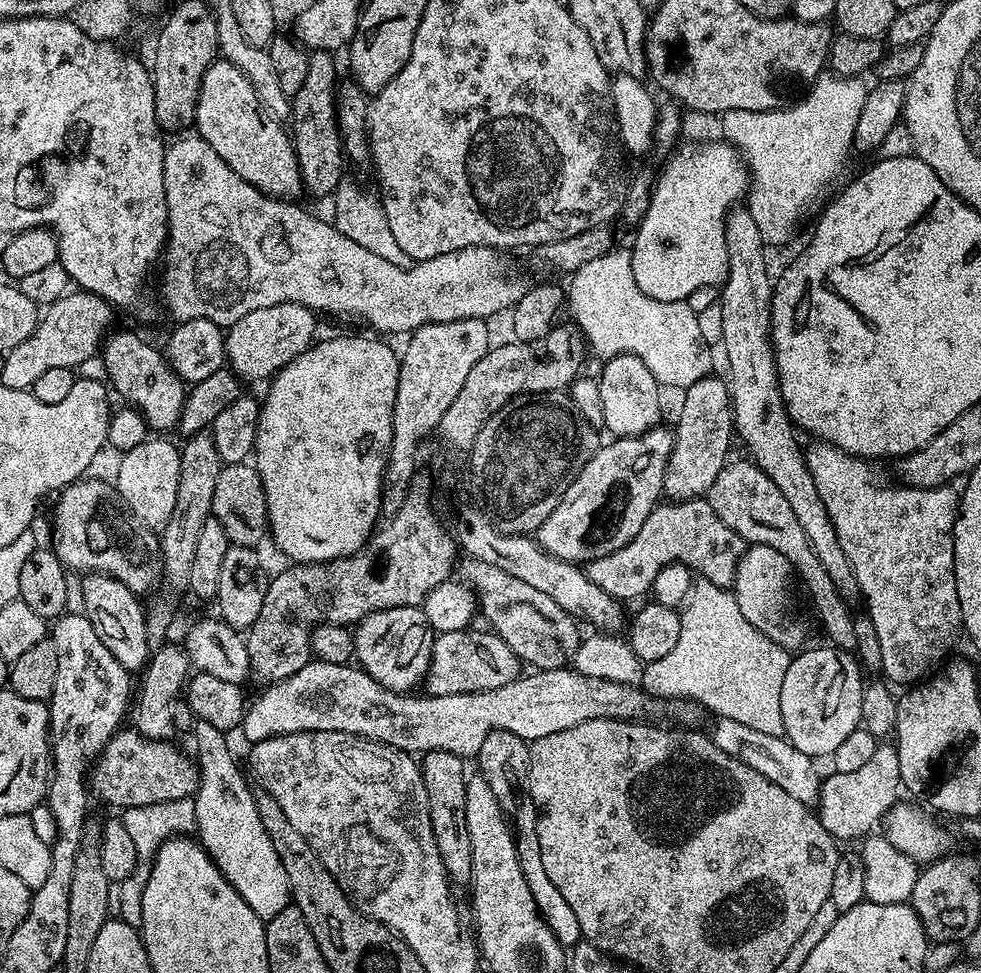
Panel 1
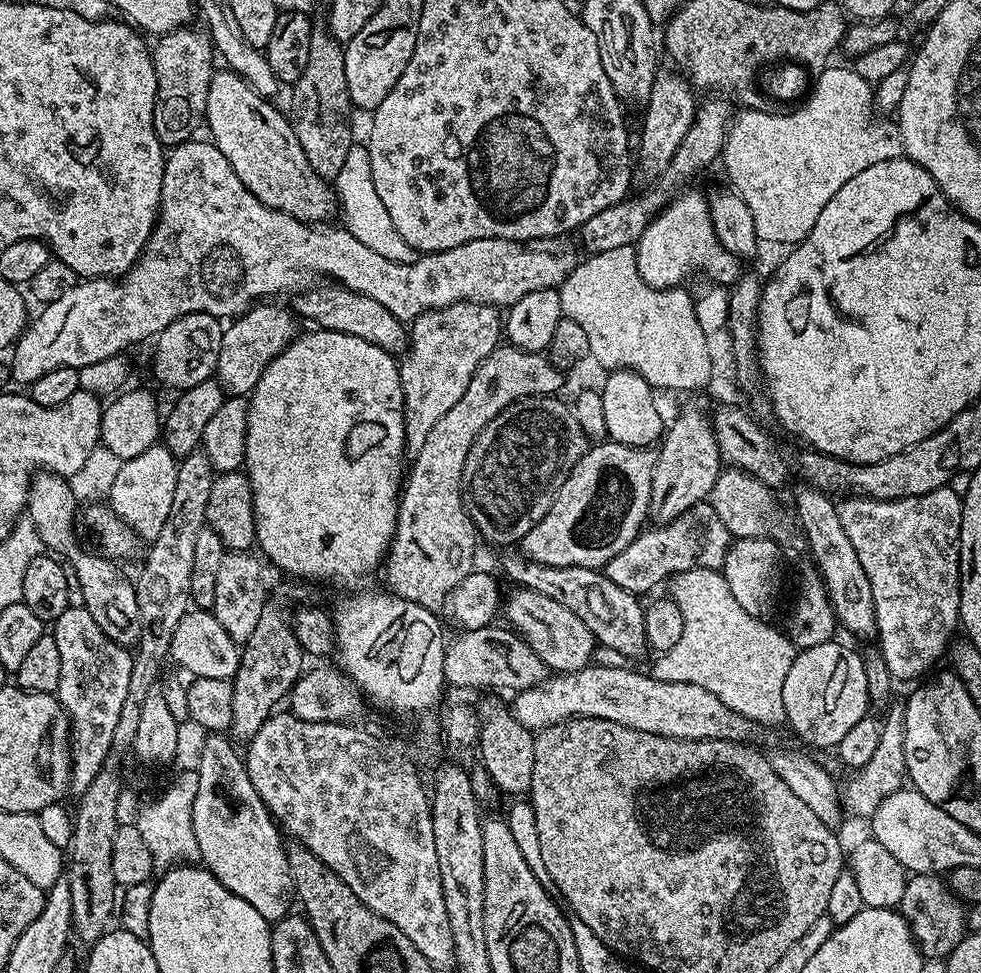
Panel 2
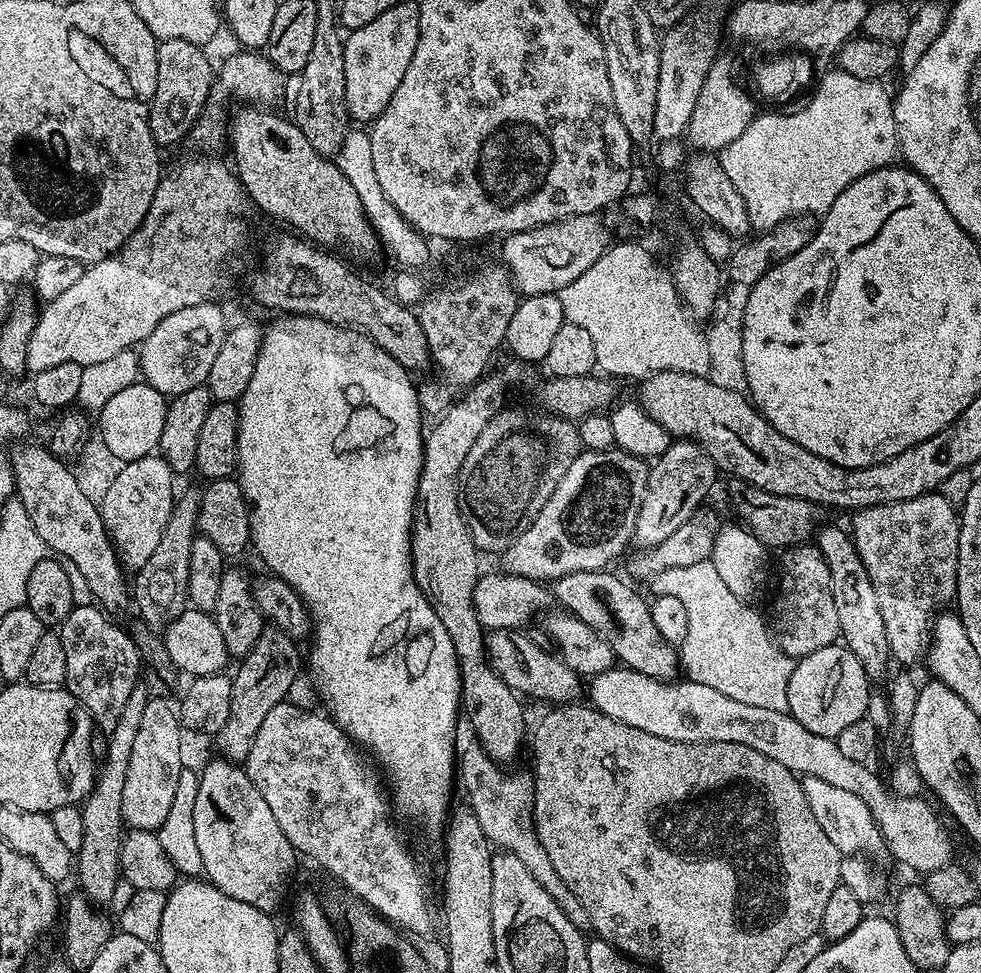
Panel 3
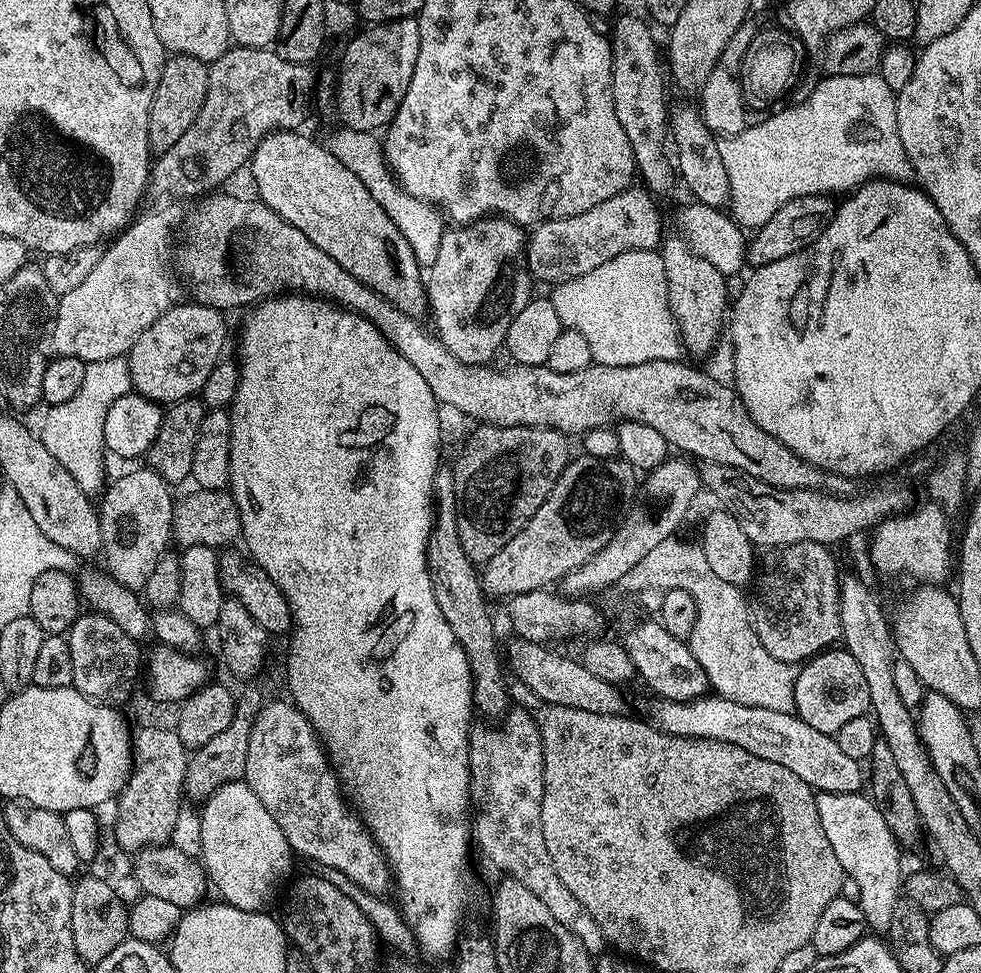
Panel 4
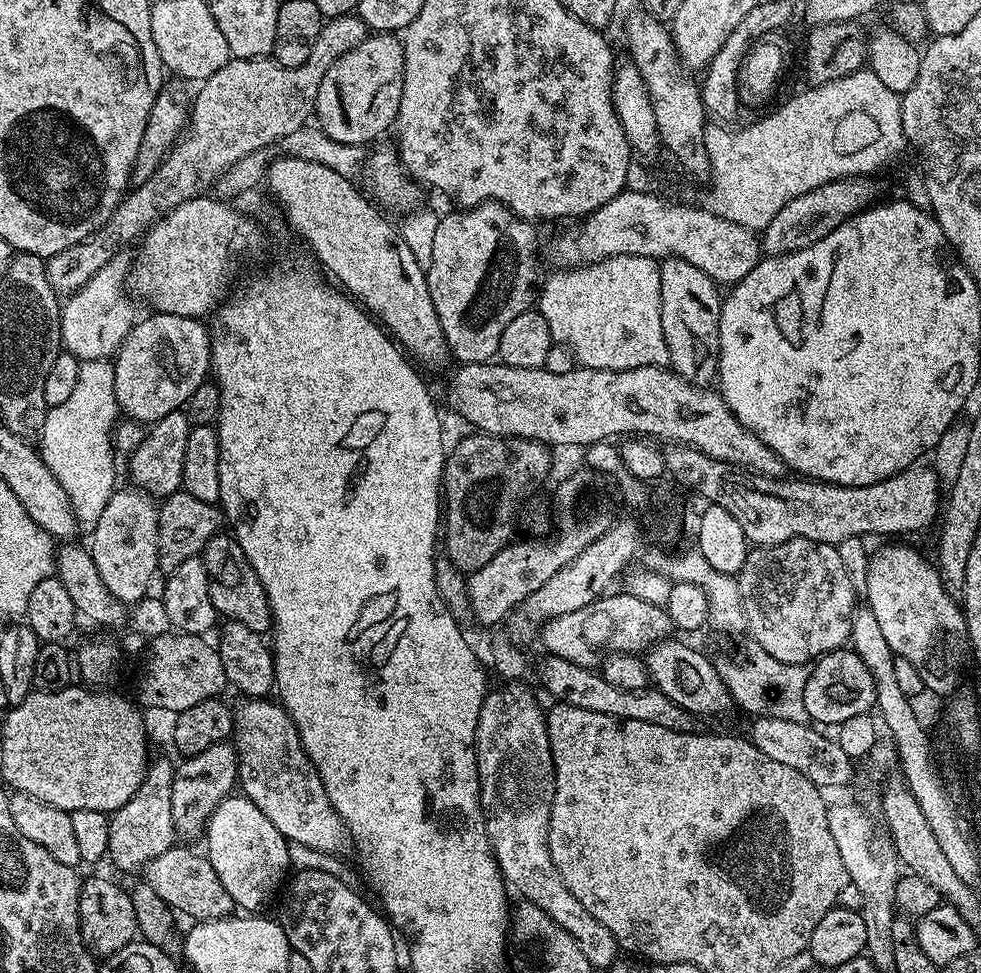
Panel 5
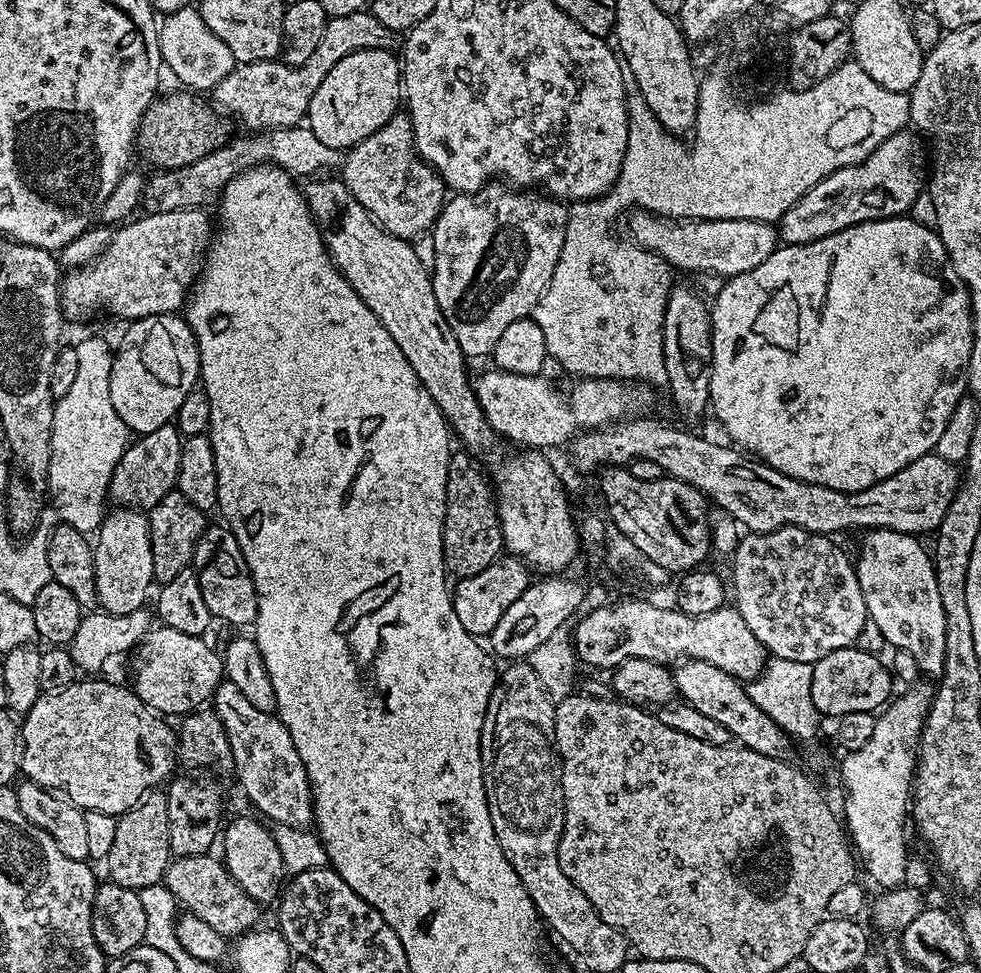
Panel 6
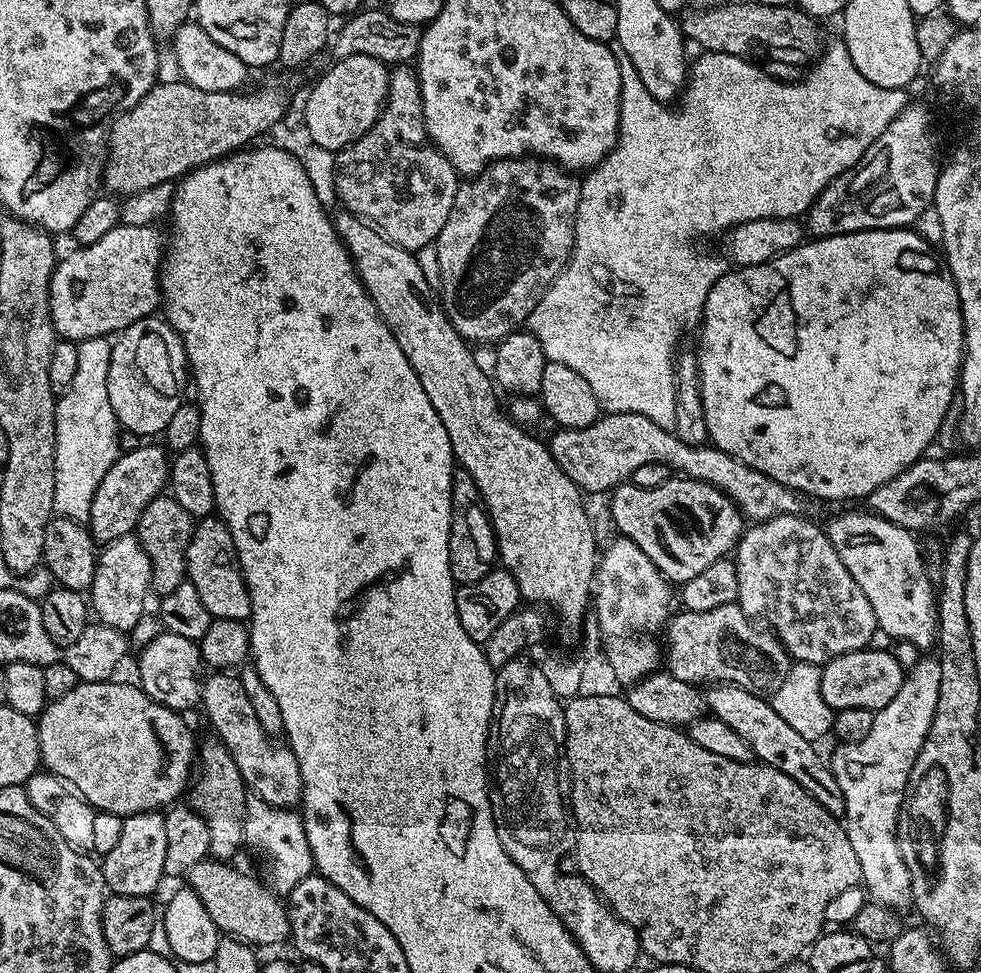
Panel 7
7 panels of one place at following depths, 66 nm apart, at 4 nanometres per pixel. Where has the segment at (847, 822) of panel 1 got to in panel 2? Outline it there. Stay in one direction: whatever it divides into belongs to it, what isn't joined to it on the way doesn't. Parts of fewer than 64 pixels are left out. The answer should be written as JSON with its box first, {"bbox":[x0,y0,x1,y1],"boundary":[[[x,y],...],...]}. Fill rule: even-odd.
{"bbox":[839,702,908,818],"boundary":[[[893,702],[888,705],[882,716],[880,725],[880,741],[874,750],[874,755],[866,766],[853,771],[852,776],[839,789],[840,799],[847,815],[864,816],[871,818],[874,810],[890,794],[894,794],[898,789],[905,787],[908,771],[906,770],[906,742],[904,734],[906,732],[906,710],[903,703]],[[885,715],[885,716],[884,716]]]}

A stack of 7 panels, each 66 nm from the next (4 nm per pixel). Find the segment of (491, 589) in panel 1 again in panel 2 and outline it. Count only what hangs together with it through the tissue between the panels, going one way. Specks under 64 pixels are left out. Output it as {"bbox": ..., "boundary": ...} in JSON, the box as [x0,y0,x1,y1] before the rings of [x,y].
{"bbox":[502,586,598,674],"boundary":[[[519,586],[511,590],[513,592],[509,596],[507,593],[502,604],[503,615],[508,615],[507,623],[530,646],[530,650],[534,650],[534,654],[542,658],[549,670],[556,674],[577,672],[593,663],[598,645],[590,626],[586,626],[586,622],[582,622],[578,614],[554,602],[554,598],[546,598],[546,594],[538,594]]]}

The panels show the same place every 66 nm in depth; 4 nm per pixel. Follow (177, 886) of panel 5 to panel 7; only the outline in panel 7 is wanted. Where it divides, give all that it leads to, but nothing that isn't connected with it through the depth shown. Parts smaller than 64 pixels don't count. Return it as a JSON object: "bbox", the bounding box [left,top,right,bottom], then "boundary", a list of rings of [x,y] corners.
{"bbox":[186,858,291,947],"boundary":[[[215,858],[195,863],[186,873],[189,889],[210,914],[217,931],[255,947],[276,946],[291,939],[287,907],[263,882]]]}

